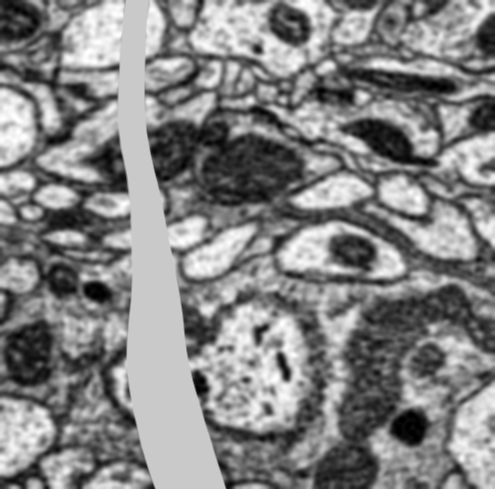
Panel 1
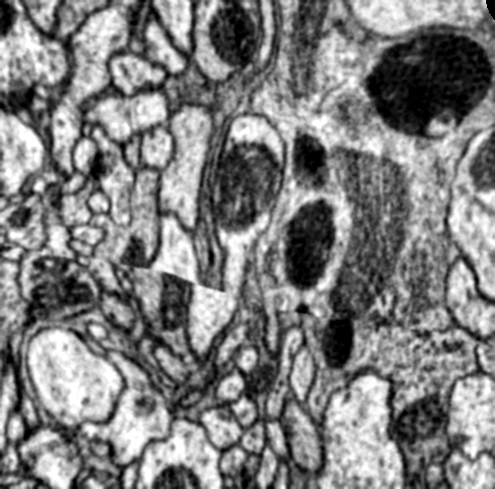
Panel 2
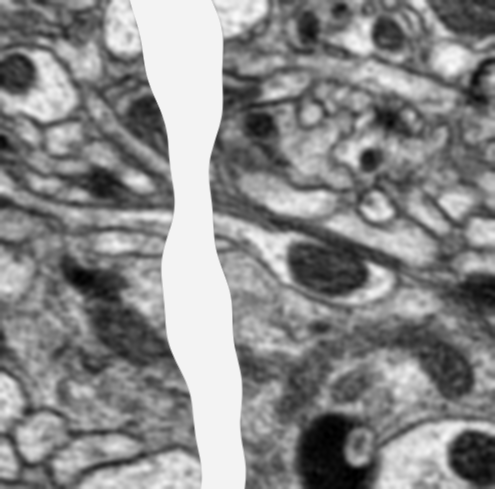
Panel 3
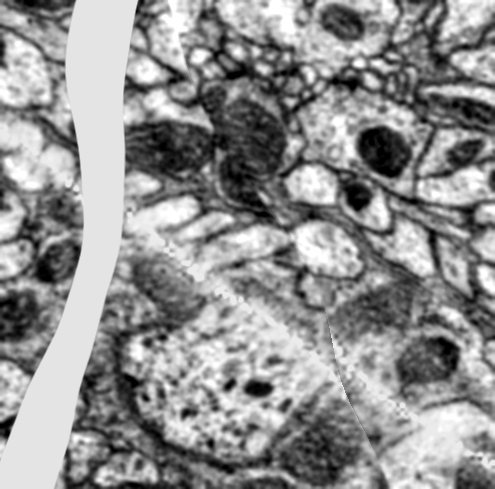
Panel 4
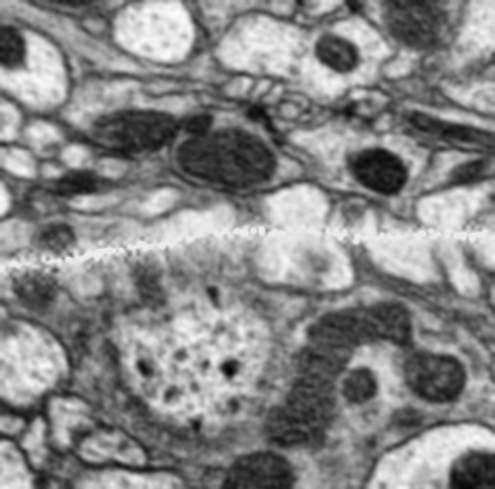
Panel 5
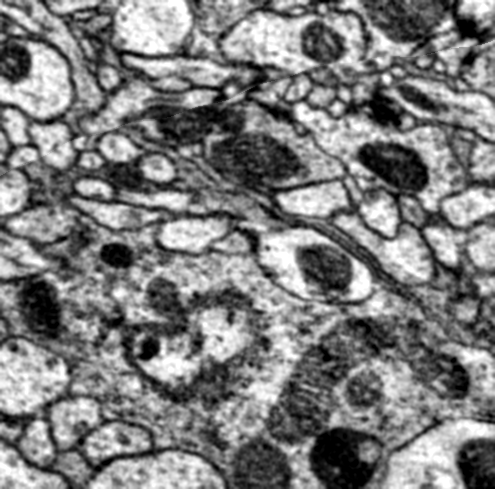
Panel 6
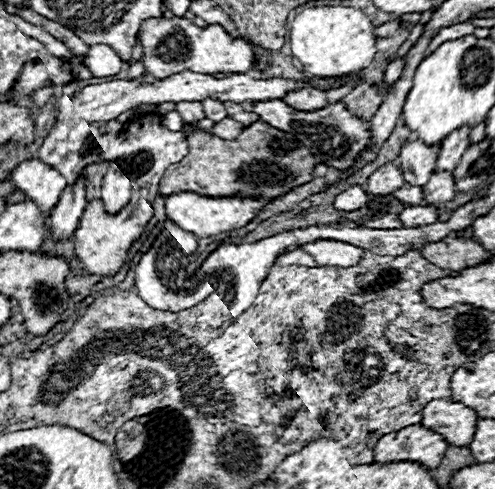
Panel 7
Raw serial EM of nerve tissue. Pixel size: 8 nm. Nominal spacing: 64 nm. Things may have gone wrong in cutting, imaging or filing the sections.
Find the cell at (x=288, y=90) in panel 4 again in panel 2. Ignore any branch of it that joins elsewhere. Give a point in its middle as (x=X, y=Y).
(x=76, y=213)

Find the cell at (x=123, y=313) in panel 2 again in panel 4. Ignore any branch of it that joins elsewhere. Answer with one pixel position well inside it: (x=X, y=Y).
(x=184, y=91)

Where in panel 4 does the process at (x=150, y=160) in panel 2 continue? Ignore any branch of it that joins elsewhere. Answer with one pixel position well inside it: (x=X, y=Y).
(x=364, y=202)

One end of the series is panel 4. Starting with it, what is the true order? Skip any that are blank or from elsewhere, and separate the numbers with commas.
4, 5, 1, 6, 7, 3, 2

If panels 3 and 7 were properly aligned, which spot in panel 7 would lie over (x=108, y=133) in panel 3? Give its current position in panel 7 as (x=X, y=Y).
(x=369, y=158)

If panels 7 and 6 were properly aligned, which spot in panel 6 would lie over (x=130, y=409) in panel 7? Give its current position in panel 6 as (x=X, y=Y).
(x=374, y=417)

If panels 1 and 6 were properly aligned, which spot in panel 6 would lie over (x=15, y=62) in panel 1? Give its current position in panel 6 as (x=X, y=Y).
(x=68, y=26)

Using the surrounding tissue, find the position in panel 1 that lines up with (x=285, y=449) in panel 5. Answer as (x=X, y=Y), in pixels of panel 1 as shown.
(x=366, y=438)

